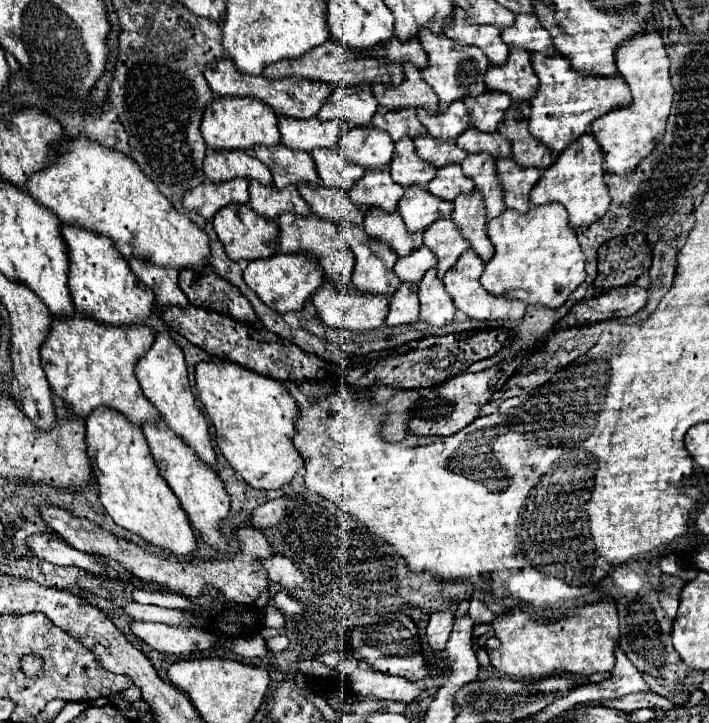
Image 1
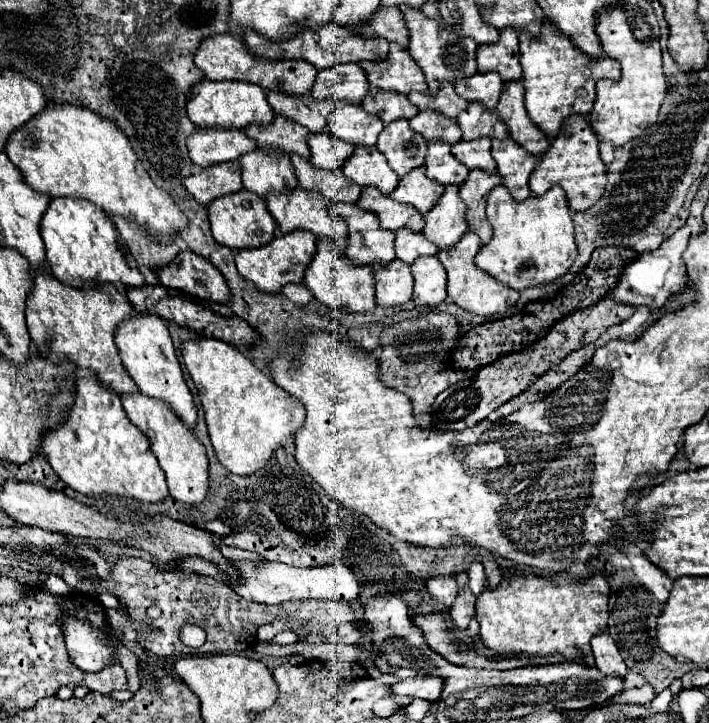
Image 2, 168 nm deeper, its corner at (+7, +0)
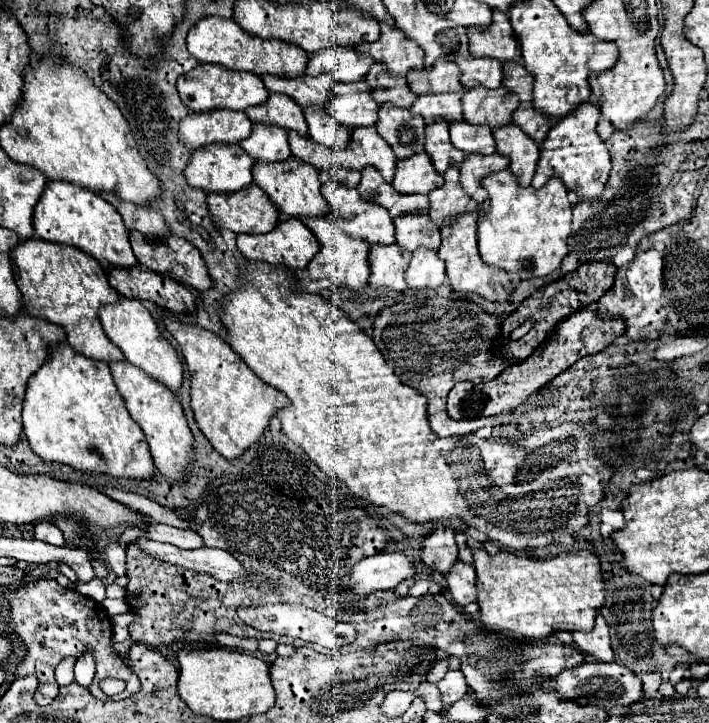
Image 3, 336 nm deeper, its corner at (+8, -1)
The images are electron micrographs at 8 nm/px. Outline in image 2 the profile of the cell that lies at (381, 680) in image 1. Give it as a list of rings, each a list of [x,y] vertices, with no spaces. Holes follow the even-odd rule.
[[[417,674],[415,678],[407,678],[393,684],[393,692],[395,696],[415,696],[429,702],[437,702],[443,692],[443,678]]]

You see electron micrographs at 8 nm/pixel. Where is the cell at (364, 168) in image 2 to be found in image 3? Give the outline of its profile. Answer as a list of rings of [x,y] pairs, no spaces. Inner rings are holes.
[[[362,127],[362,131],[352,131],[350,147],[346,147],[346,151],[334,151],[334,161],[340,167],[356,171],[362,171],[364,167],[376,167],[388,183],[392,183],[396,173],[394,153],[374,127]]]

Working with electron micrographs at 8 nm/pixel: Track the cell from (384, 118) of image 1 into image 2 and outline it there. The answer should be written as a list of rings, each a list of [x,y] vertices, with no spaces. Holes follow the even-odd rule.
[[[369,86],[367,98],[363,98],[361,106],[383,120],[383,124],[389,124],[399,118],[413,118],[419,110],[411,106],[411,100],[405,94],[391,94],[385,90],[375,90],[375,86]]]

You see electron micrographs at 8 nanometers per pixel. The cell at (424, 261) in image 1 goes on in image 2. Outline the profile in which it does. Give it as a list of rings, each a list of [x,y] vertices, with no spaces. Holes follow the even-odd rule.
[[[397,230],[395,240],[395,252],[397,258],[405,264],[413,264],[413,260],[421,254],[437,254],[437,246],[433,242],[427,242],[423,238],[423,232],[415,230]]]

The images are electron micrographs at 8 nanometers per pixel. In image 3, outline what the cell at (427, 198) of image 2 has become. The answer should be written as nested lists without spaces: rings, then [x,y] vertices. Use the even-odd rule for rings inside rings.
[[[422,151],[410,159],[396,163],[396,175],[392,187],[404,195],[428,195],[432,189],[444,183],[430,163],[430,157]]]

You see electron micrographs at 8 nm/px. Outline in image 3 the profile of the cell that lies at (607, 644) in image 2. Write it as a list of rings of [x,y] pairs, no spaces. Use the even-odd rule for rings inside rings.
[[[598,615],[594,631],[574,635],[574,643],[578,645],[580,651],[592,655],[598,661],[604,661],[604,663],[614,661],[614,651],[610,647],[610,637],[608,637],[608,625],[602,615]]]

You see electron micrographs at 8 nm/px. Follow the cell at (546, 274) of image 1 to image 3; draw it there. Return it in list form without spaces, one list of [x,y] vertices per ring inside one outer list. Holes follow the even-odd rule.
[[[498,171],[484,179],[484,189],[490,195],[490,211],[486,215],[478,211],[478,247],[482,261],[518,277],[544,277],[556,271],[562,259],[568,255],[568,235],[572,225],[572,205],[568,201],[564,183],[560,179],[550,179],[540,189],[522,189],[516,185],[516,179],[510,171]]]

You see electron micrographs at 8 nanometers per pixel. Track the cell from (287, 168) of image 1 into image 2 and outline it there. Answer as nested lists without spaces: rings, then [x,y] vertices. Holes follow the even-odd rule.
[[[275,114],[271,120],[271,126],[247,126],[245,134],[253,140],[257,140],[257,146],[263,148],[279,148],[287,154],[299,154],[303,158],[309,158],[309,146],[307,146],[307,130],[301,126],[295,126],[295,122],[287,122],[287,118]]]

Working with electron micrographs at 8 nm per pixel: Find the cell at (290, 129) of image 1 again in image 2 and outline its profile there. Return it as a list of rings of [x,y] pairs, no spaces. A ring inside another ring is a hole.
[[[267,92],[267,100],[275,114],[283,114],[297,124],[309,128],[309,132],[321,132],[327,126],[327,118],[333,110],[333,102],[313,102],[309,94],[291,98],[291,94]]]

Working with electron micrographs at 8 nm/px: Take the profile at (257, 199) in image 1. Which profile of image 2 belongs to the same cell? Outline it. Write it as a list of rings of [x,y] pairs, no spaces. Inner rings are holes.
[[[255,148],[253,154],[243,154],[239,162],[243,166],[243,186],[259,196],[297,186],[289,158],[267,158],[263,150]]]

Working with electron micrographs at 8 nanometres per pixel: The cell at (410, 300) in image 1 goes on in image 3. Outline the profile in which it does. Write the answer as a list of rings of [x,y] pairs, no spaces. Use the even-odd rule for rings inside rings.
[[[396,243],[394,247],[372,247],[370,249],[370,287],[380,289],[388,287],[394,291],[404,291],[406,281],[404,273],[410,263],[410,253],[402,251]]]

